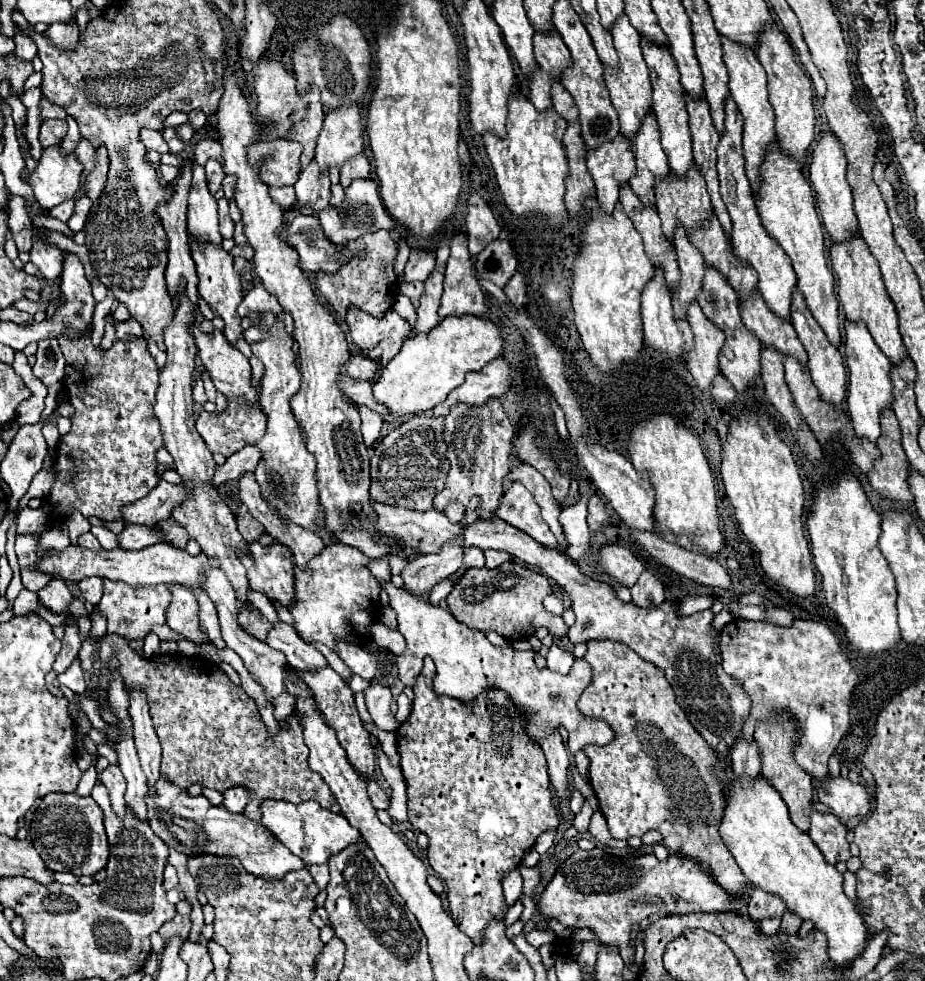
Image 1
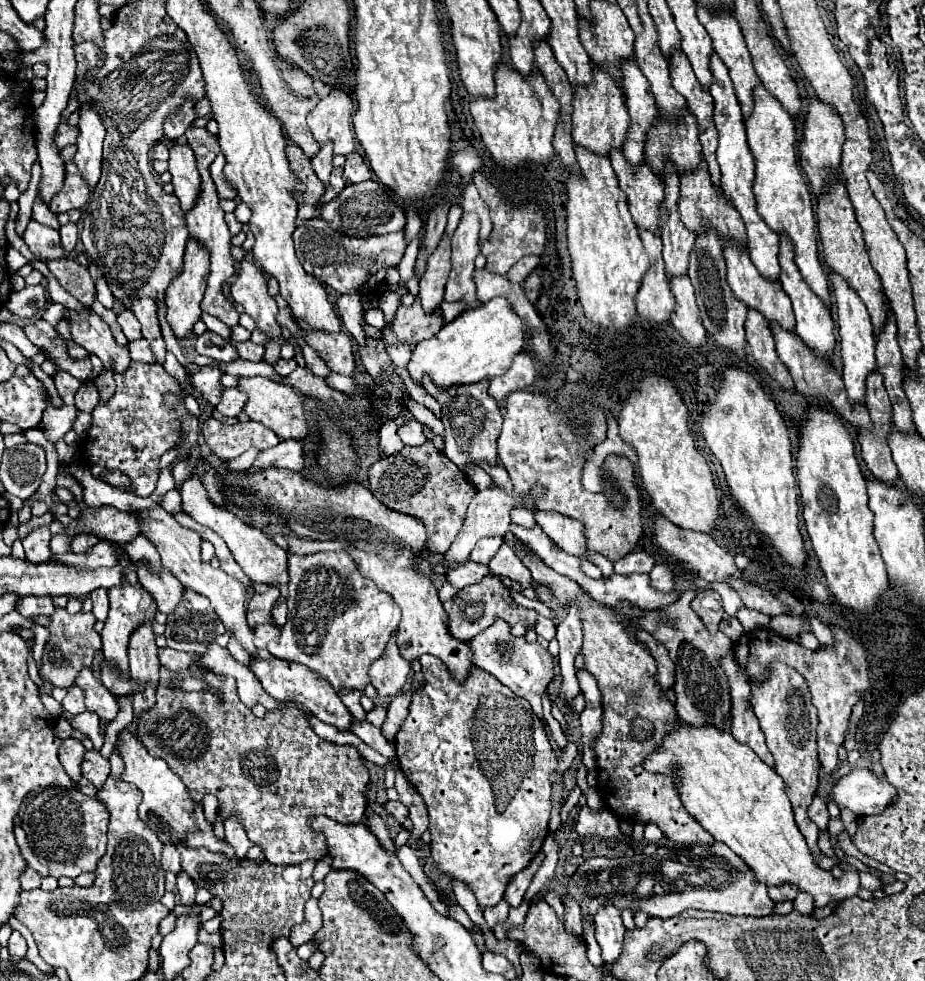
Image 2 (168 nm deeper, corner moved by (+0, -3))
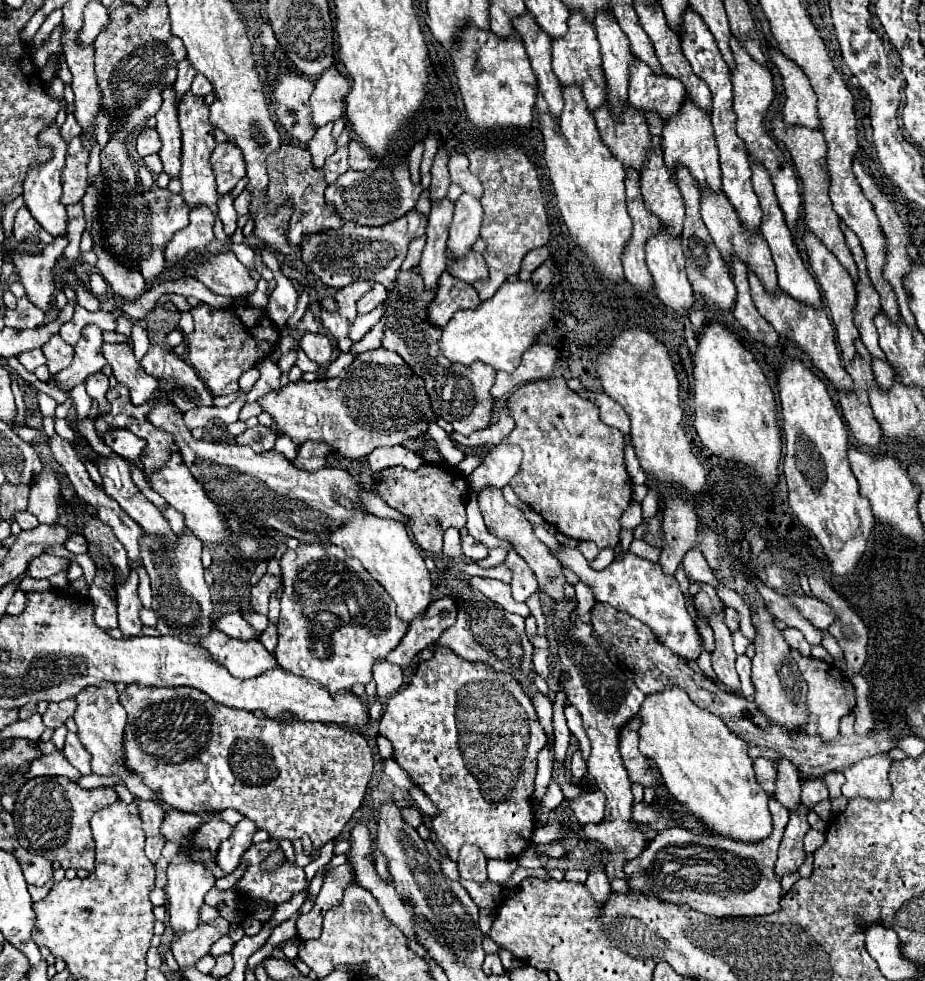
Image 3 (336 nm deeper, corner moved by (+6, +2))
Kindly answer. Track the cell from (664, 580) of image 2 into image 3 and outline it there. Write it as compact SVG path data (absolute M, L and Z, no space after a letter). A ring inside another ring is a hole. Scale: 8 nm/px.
M667 497L667 509L663 515L663 535L667 545L661 551L659 565L665 575L673 575L675 569L681 565L683 555L695 547L697 537L697 515L689 503L681 497Z

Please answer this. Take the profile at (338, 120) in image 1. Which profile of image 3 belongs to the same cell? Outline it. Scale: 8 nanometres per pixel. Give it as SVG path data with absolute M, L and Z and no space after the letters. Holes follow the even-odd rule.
M327 69L315 83L315 89L311 93L311 125L313 127L323 127L325 123L333 123L333 137L339 139L345 127L345 95L349 93L349 81L337 71L337 69Z

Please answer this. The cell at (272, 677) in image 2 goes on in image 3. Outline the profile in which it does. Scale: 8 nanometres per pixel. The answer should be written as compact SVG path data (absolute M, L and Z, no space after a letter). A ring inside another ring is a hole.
M211 631L201 639L201 647L205 647L217 661L221 661L233 677L251 679L259 677L267 669L277 669L277 659L269 653L261 641L237 641L225 637L221 631Z

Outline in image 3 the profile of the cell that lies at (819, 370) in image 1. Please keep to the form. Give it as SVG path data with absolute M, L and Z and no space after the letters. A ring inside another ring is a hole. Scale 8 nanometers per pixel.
M751 157L751 169L753 169L753 189L759 197L759 203L761 203L761 209L763 209L763 221L761 221L761 235L765 237L765 241L769 243L769 249L771 249L771 255L773 255L773 261L777 265L777 275L779 275L779 289L793 297L795 301L803 303L803 305L811 305L815 309L821 307L821 293L819 293L819 287L813 279L813 275L807 271L807 267L803 265L803 259L791 239L791 233L785 225L785 219L783 219L783 213L777 205L777 197L773 193L773 183L769 181L769 173L765 173L765 169L757 167L757 161L753 161Z

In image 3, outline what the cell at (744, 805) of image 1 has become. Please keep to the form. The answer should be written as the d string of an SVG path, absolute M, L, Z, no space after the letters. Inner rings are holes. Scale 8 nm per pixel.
M677 687L647 695L639 713L643 719L639 751L657 765L673 799L695 815L709 833L741 843L761 843L771 835L767 807L771 795L755 779L745 741L731 733L719 717L697 707Z

